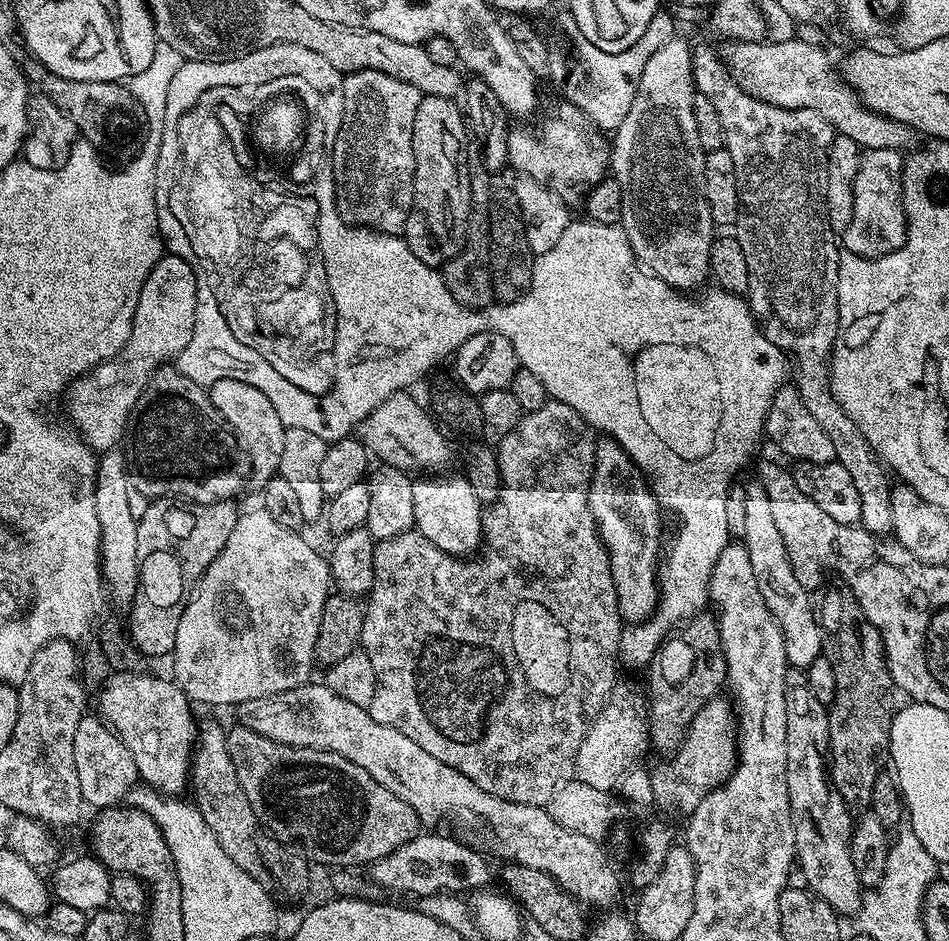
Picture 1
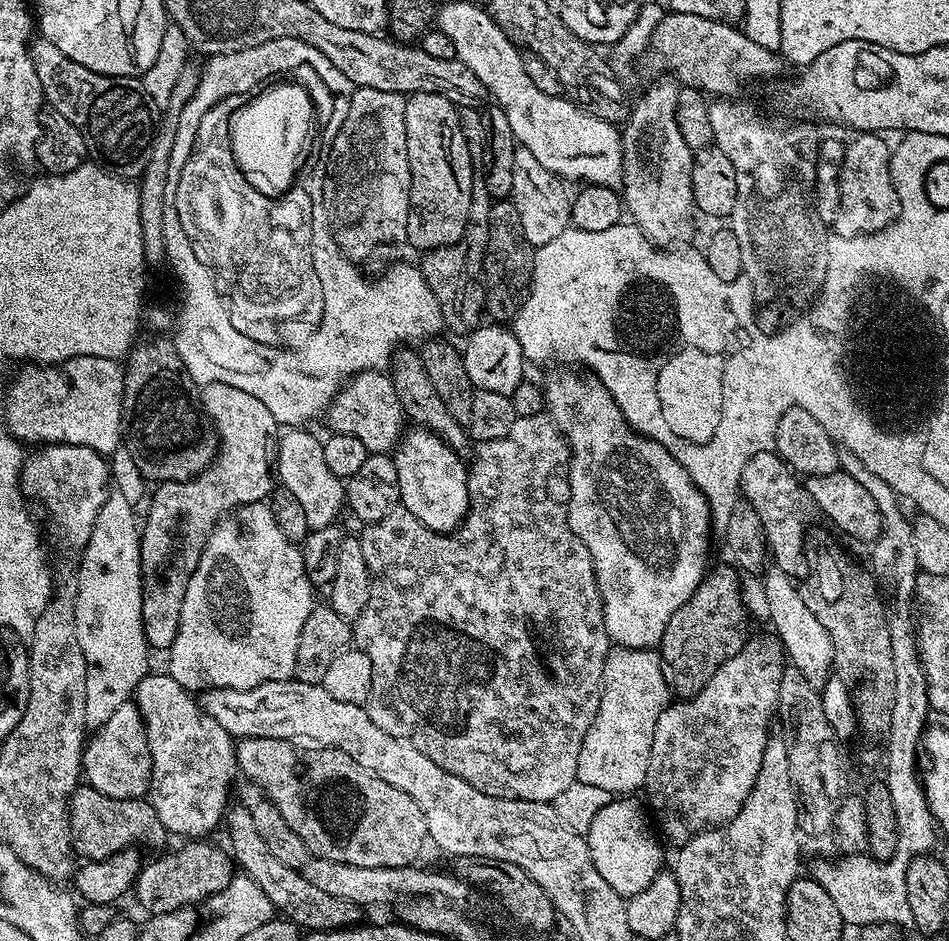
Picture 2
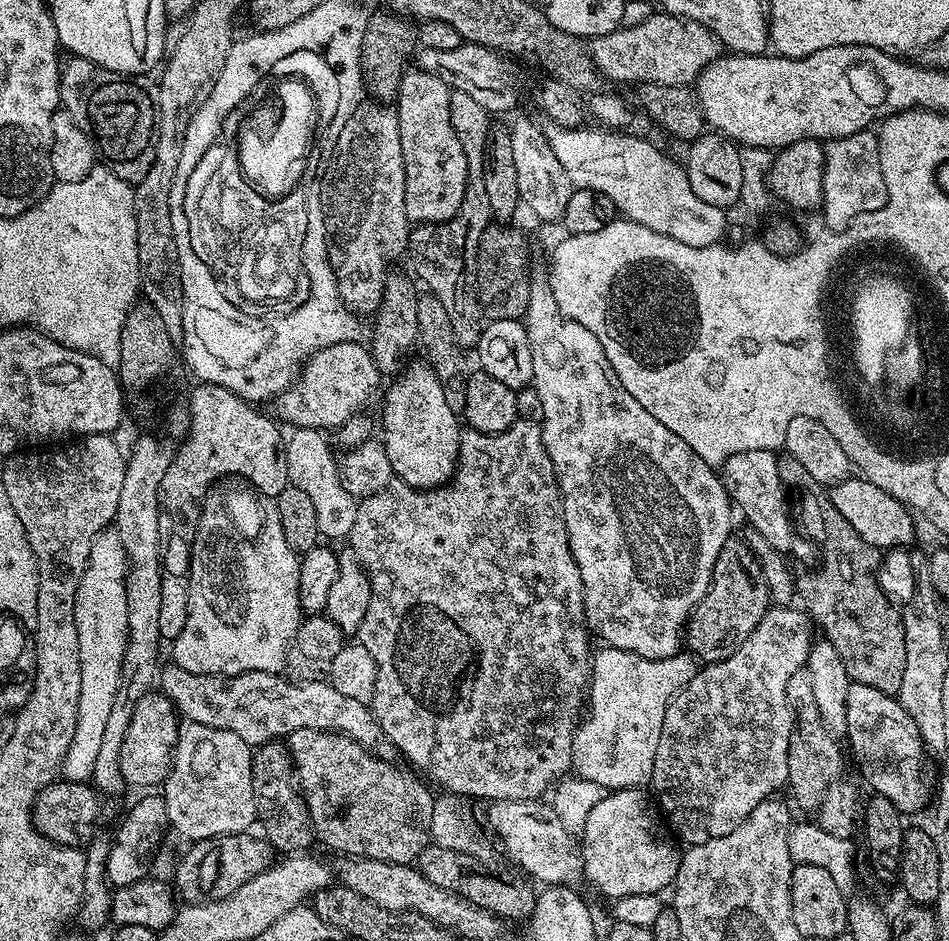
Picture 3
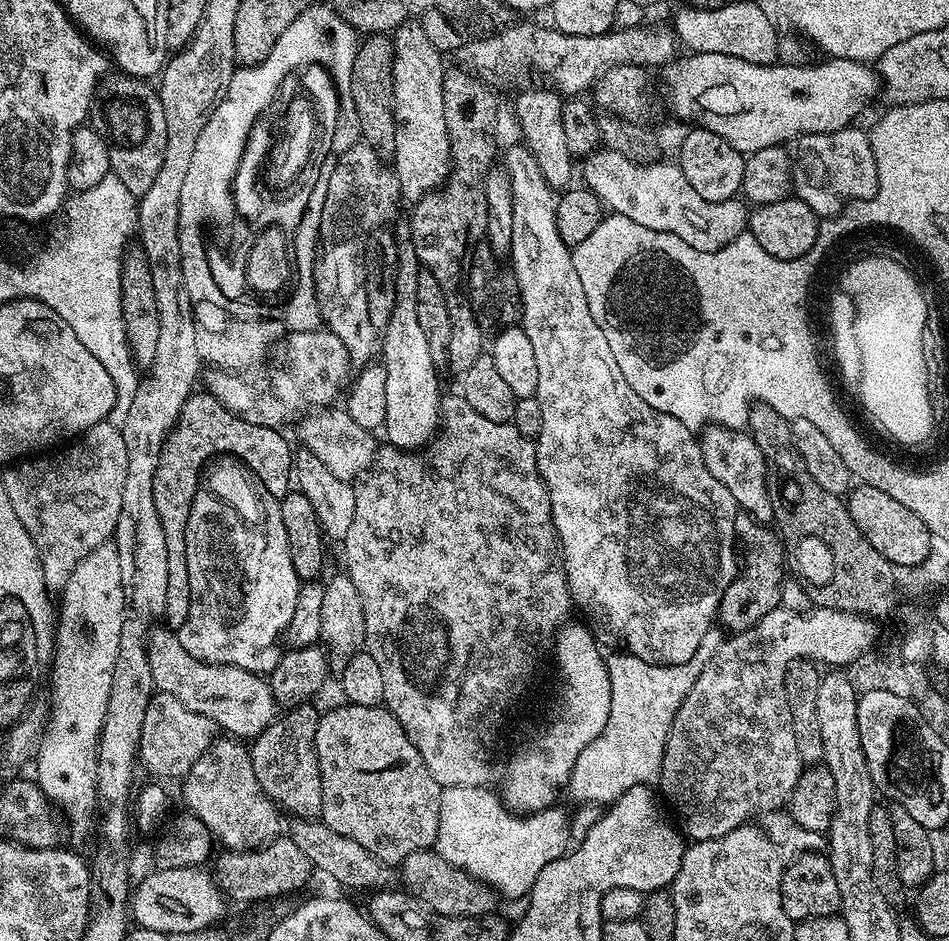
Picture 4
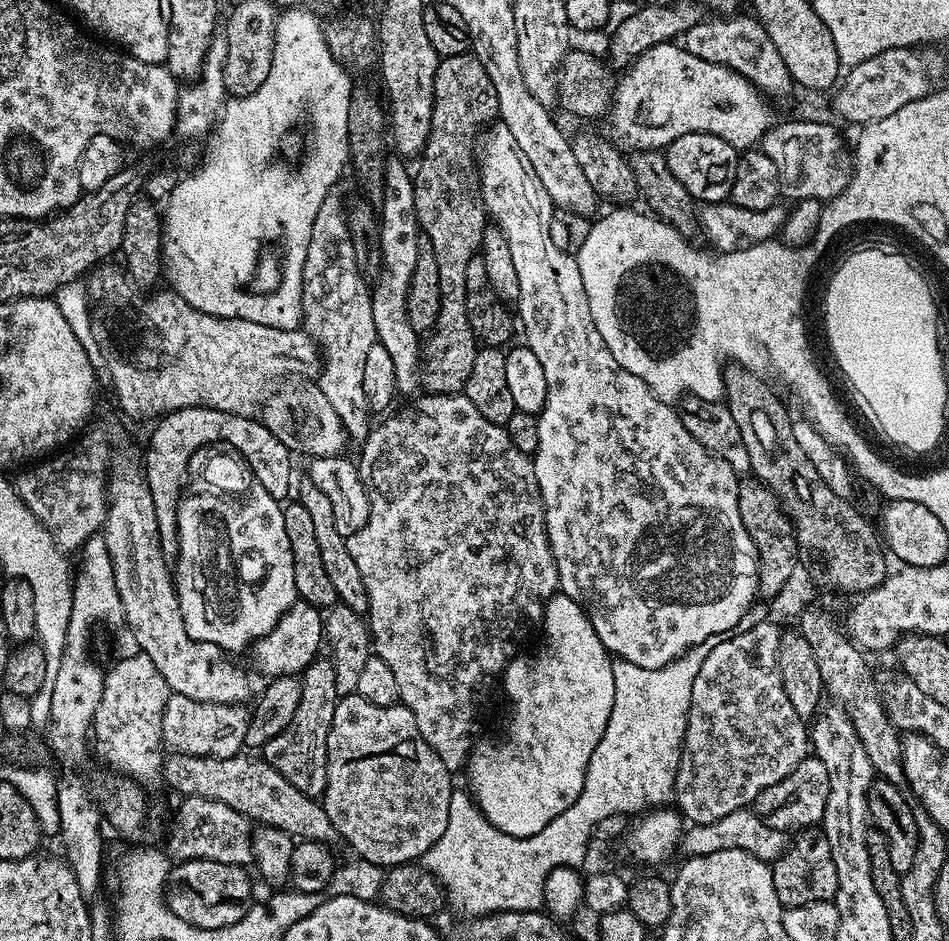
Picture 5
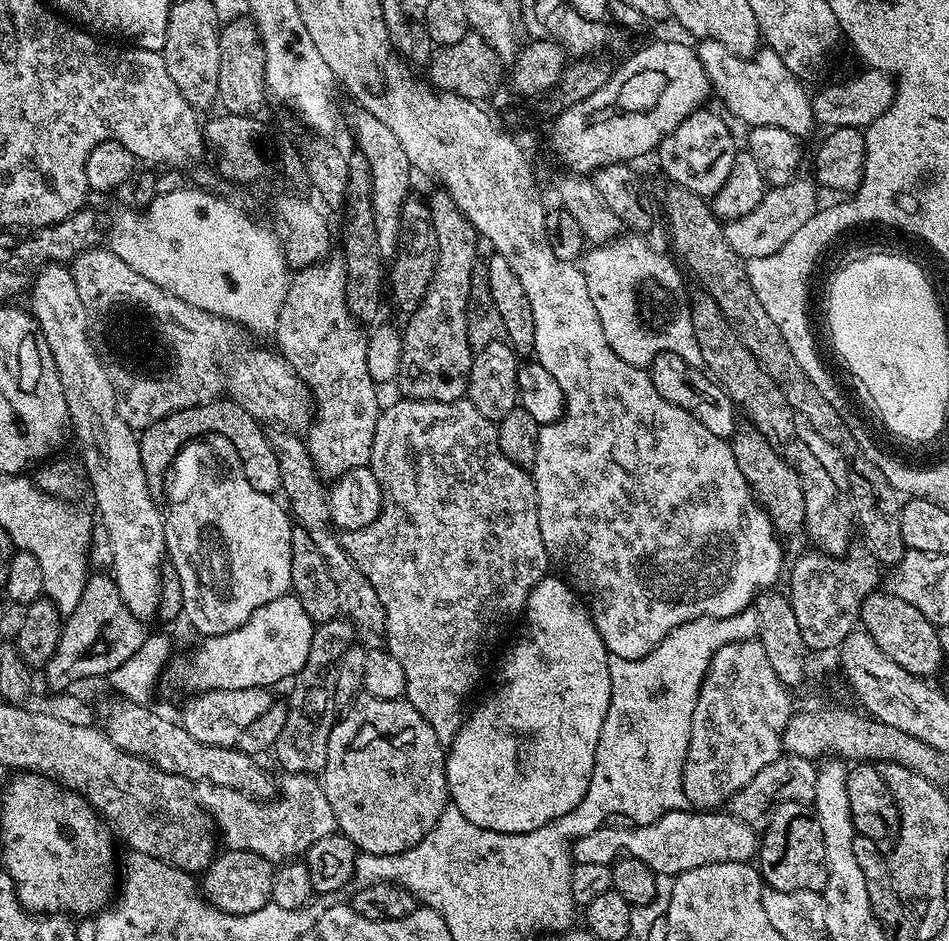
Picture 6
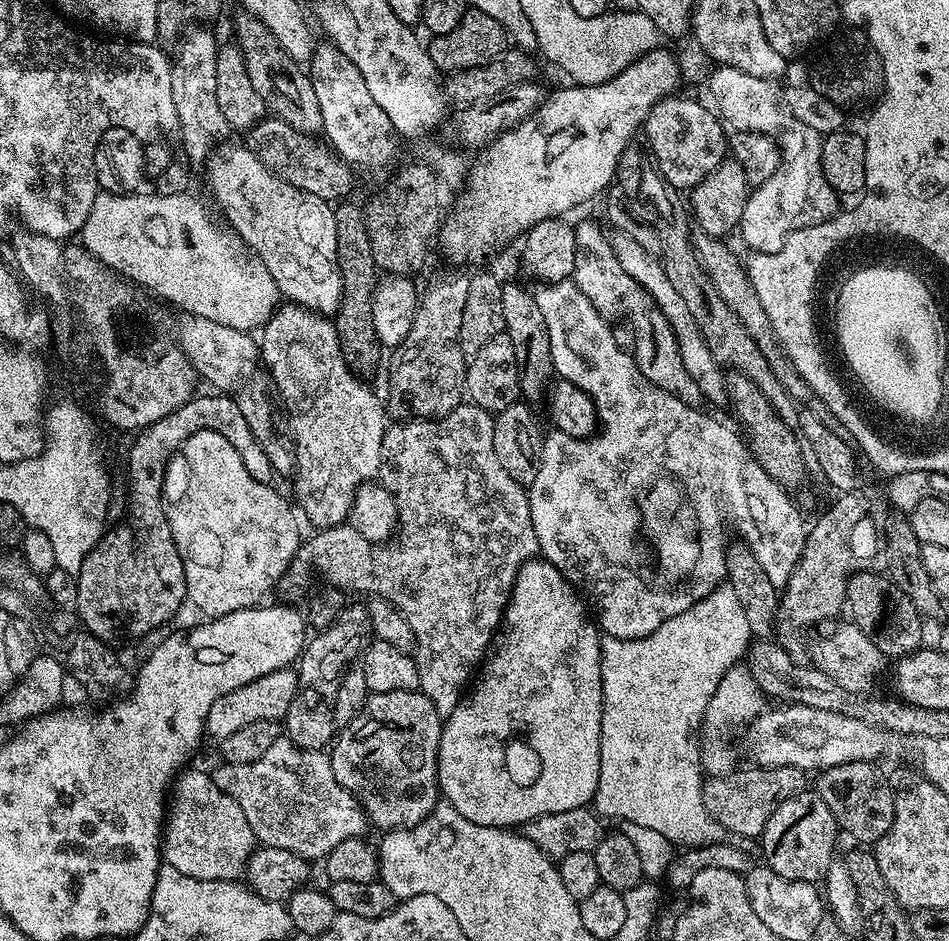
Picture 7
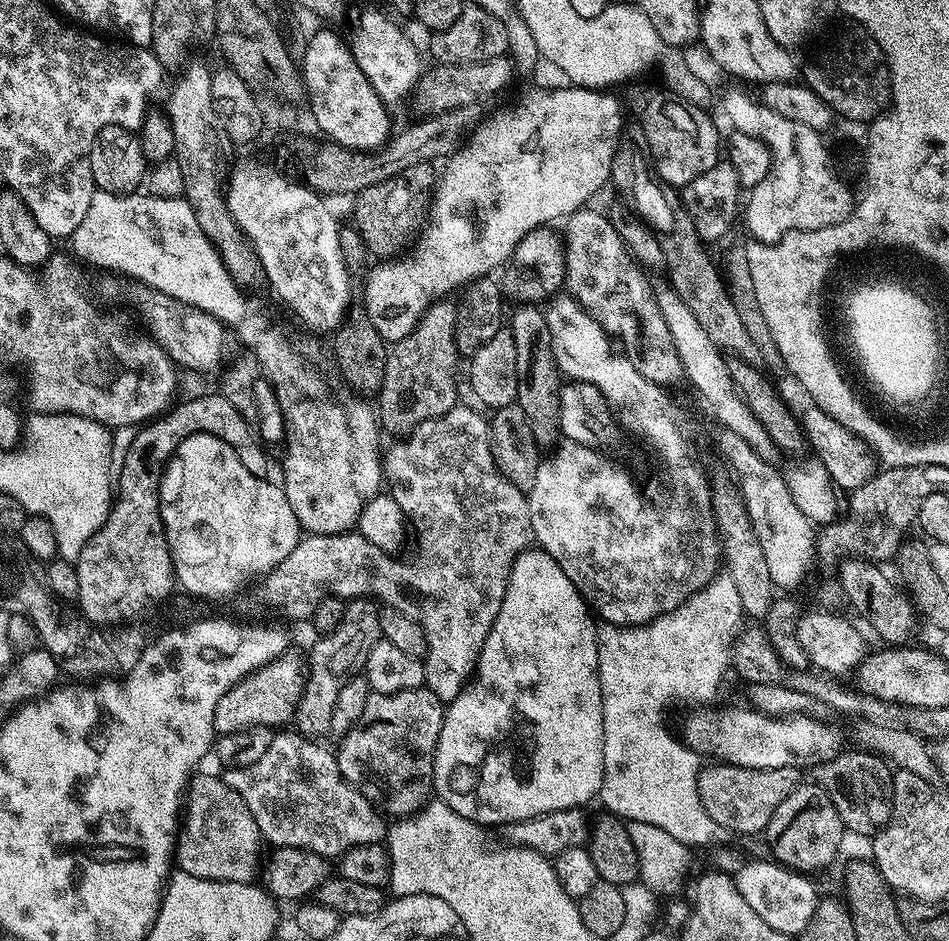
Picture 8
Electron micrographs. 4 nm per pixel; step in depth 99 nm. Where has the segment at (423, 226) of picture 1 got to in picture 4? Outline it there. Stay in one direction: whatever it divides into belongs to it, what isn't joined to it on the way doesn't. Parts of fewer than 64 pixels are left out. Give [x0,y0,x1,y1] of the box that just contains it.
[390,22,452,202]

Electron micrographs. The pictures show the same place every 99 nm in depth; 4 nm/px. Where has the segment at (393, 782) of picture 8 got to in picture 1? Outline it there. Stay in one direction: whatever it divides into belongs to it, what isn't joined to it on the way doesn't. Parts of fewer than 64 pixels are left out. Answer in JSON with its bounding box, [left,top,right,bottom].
[227,726,421,869]

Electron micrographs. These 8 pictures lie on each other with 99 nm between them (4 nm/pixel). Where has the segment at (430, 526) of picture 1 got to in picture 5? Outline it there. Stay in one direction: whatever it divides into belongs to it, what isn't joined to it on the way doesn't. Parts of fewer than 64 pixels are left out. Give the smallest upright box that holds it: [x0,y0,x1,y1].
[371,158,422,397]

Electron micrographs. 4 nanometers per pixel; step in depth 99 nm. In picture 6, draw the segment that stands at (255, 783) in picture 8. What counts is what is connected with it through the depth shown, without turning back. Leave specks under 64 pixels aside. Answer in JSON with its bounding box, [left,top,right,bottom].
[195,772,336,862]

